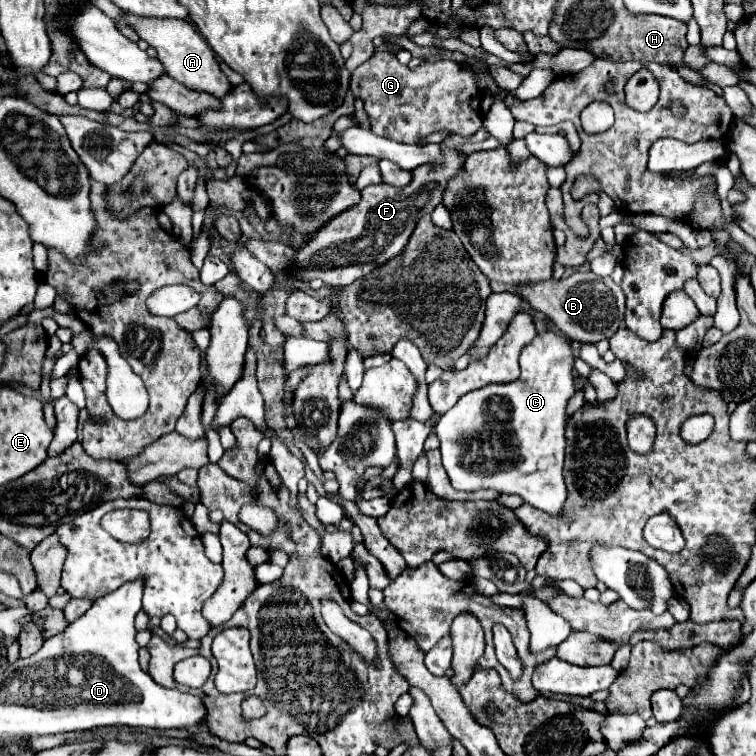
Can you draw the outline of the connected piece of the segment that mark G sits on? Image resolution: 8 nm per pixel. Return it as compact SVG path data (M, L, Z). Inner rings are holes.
M374 56L352 72L350 90L364 100L364 112L370 118L372 132L396 142L414 144L428 134L446 128L460 136L472 136L482 126L480 88L474 70L456 62L422 62L416 68L402 66L394 56ZM386 58L388 60L382 60ZM392 58L392 60L390 60Z

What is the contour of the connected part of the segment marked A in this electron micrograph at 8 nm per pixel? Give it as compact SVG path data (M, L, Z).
M126 12L122 16L122 20L132 24L136 28L136 32L140 34L140 38L158 50L160 62L164 64L168 76L172 76L176 82L190 86L190 90L206 92L216 98L224 98L224 94L228 94L228 90L232 88L232 84L220 70L220 62L218 62L214 50L208 46L208 42L202 38L202 34L190 22L174 20L174 18L168 18L168 20L138 18L138 16L126 14Z

